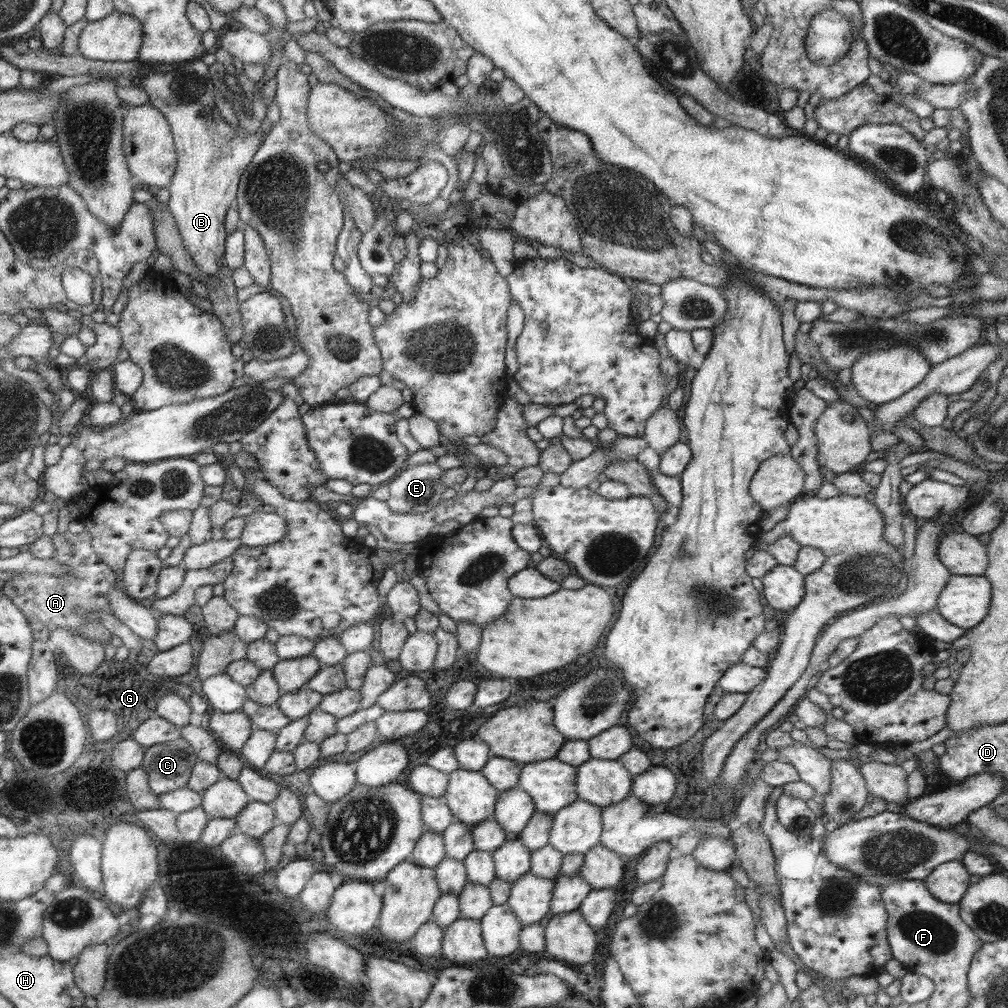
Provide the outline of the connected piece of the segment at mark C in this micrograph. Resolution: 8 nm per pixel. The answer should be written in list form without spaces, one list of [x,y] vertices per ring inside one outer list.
[[[177,738],[147,748],[140,766],[148,777],[149,789],[158,796],[186,787],[197,762],[191,746]]]

